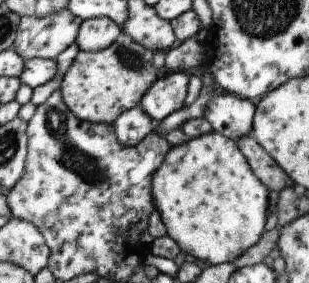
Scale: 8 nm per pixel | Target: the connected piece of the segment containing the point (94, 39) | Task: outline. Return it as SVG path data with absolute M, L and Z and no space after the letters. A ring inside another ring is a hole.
M109 18L84 19L74 43L80 51L98 52L110 46L121 32L121 28Z

